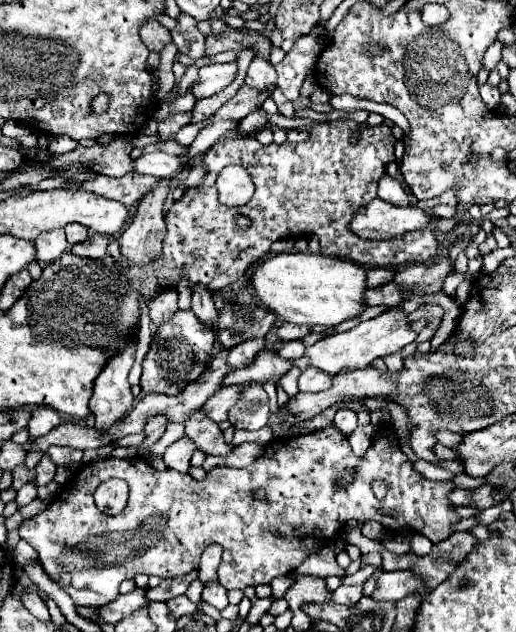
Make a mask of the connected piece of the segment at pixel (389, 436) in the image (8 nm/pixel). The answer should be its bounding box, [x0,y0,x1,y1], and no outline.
[20,426,458,608]

